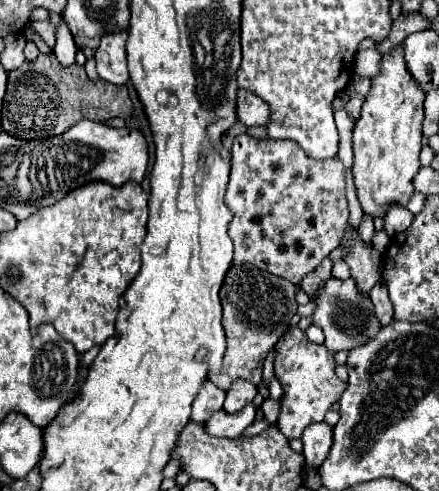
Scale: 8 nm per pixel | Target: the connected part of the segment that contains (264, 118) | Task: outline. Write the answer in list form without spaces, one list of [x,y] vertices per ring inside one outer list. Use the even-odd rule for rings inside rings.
[[[241,88],[237,100],[237,118],[245,126],[265,126],[269,122],[269,106],[257,94]]]

